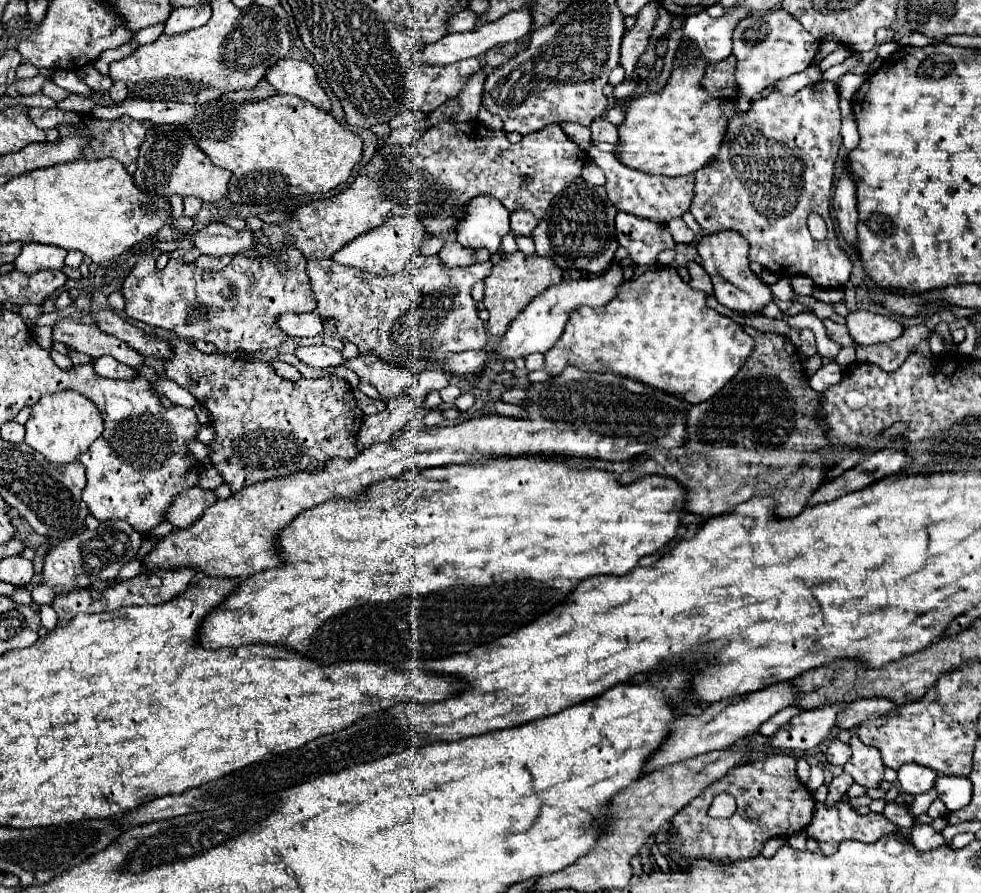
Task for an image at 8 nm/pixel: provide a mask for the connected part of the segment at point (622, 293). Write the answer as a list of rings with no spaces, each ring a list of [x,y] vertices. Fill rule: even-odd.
[[[673,267],[647,269],[641,277],[623,281],[617,295],[605,307],[575,309],[561,339],[545,353],[545,371],[549,375],[559,375],[567,365],[575,365],[583,371],[609,369],[667,393],[675,393],[689,403],[703,403],[739,373],[753,351],[753,339],[743,331],[743,327],[731,317],[707,307],[705,297],[705,293],[693,291]]]

